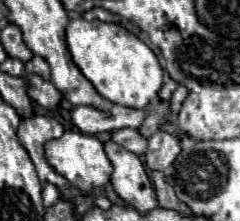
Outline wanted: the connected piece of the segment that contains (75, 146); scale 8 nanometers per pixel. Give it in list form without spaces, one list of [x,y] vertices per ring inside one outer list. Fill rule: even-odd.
[[[64,132],[60,138],[48,140],[44,144],[44,154],[46,154],[46,162],[60,174],[64,176],[70,186],[80,188],[80,190],[88,190],[90,188],[100,188],[104,184],[110,182],[110,174],[112,174],[112,164],[106,158],[106,152],[102,148],[102,142],[96,136],[86,136],[82,132]]]

